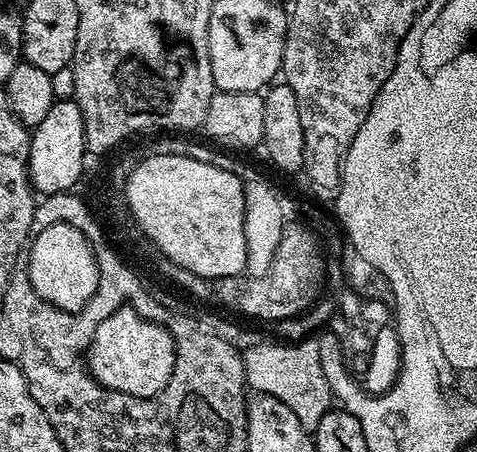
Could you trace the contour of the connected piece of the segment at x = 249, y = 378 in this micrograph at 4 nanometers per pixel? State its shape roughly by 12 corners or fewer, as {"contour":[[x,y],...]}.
{"contour":[[317,340],[244,350],[251,390],[307,431],[332,408]]}

